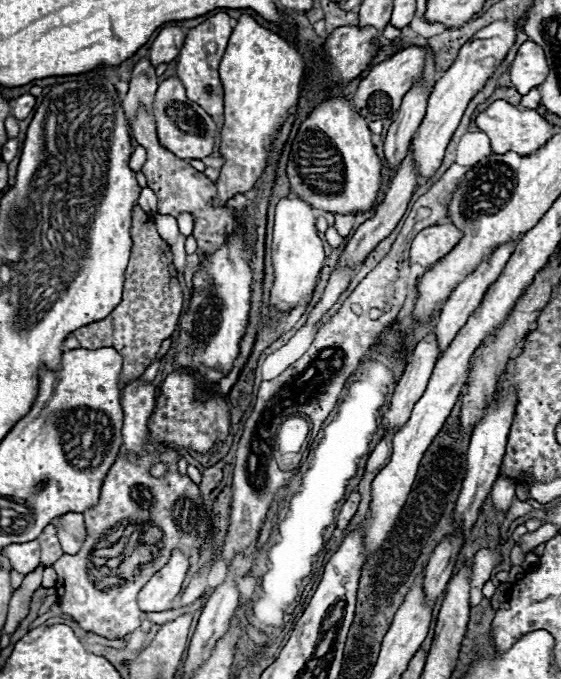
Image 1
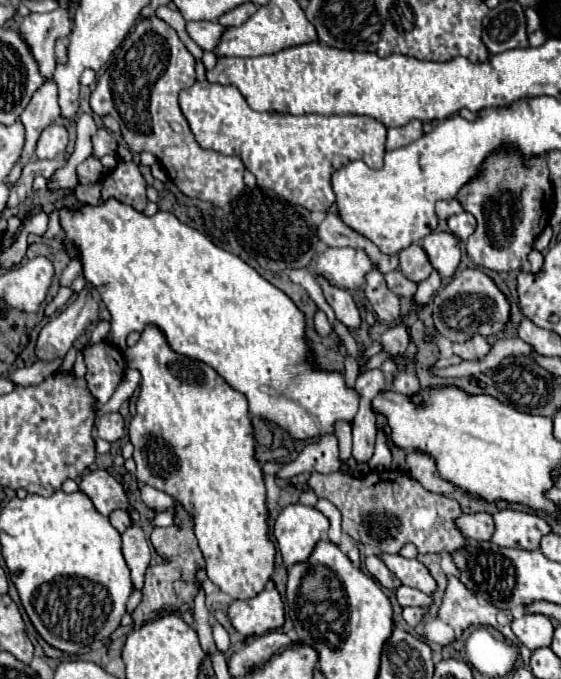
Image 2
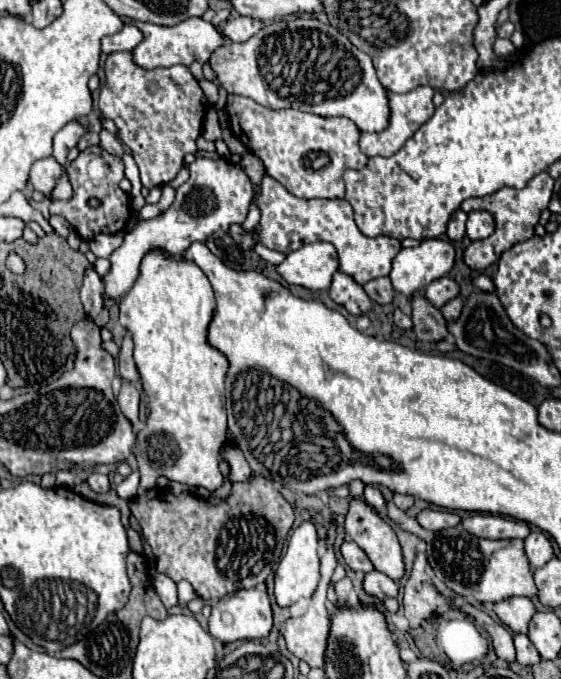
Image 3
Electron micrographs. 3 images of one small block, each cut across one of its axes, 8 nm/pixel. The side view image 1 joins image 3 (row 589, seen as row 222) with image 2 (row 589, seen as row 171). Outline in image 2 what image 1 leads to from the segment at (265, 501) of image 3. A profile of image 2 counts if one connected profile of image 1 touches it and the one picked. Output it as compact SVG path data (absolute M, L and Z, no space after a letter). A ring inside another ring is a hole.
M184 520L180 528L178 526L154 528L150 541L152 545L156 545L156 550L166 558L166 562L150 566L146 570L146 584L142 588L142 602L132 612L132 620L134 620L136 628L146 624L148 620L152 620L152 616L158 616L160 612L166 612L166 610L184 612L184 610L188 610L190 604L194 602L194 596L196 596L196 590L198 590L198 582L196 582L194 572L196 572L196 568L204 566L202 552L196 544L190 520ZM161 533L169 533L170 535L167 537L167 535L163 536Z

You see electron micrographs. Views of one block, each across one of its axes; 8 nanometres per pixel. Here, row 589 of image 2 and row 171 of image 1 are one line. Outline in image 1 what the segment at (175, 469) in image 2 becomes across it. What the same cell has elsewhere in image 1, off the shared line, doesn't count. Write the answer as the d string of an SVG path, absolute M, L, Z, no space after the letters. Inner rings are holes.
M244 14L238 18L238 24L234 26L228 48L220 62L220 80L224 86L224 126L220 130L220 158L224 160L224 164L216 180L218 196L214 204L224 204L228 198L248 192L262 176L264 168L268 166L272 140L276 132L282 128L282 124L286 122L286 118L290 116L290 110L298 102L302 70L304 70L304 62L294 40L288 40L260 26L252 16Z

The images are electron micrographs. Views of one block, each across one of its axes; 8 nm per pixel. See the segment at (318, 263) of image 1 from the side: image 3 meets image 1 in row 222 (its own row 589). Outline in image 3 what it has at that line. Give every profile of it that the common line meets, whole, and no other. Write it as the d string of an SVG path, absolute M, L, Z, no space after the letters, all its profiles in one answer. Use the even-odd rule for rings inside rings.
M304 522L302 526L298 526L288 542L288 550L284 554L284 558L280 560L278 568L276 568L276 588L274 588L274 596L278 606L290 606L300 598L310 598L314 594L320 580L320 558L318 558L318 534L312 522Z

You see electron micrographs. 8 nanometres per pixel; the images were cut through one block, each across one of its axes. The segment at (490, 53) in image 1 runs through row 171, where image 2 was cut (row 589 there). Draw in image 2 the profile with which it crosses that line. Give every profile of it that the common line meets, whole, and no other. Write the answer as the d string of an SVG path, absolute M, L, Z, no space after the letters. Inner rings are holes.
M380 554L380 558L400 578L402 584L406 584L410 588L416 588L416 590L422 590L424 594L434 594L436 592L436 580L428 572L428 568L424 564L420 564L418 560L406 560L398 554L396 556Z

